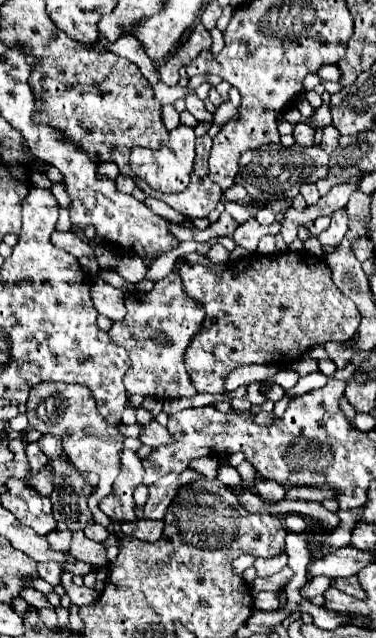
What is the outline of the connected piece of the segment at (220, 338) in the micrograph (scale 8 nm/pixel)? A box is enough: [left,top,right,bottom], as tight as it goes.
[179,250,359,394]

